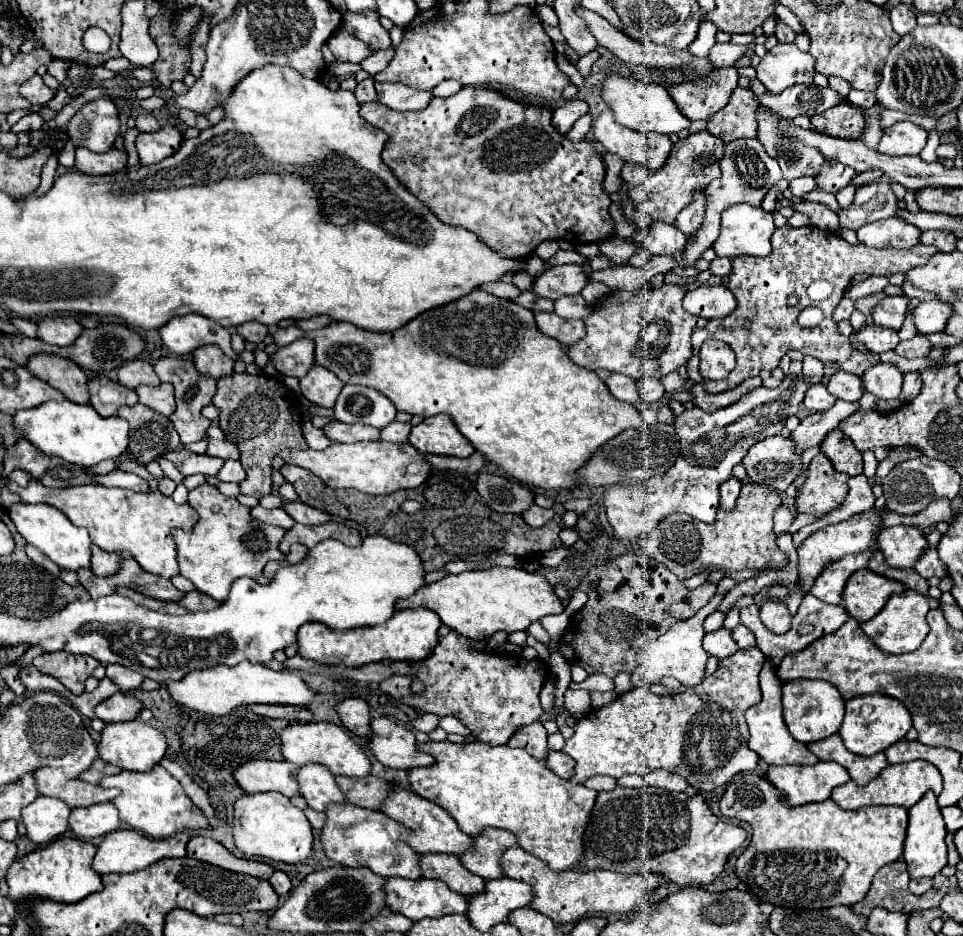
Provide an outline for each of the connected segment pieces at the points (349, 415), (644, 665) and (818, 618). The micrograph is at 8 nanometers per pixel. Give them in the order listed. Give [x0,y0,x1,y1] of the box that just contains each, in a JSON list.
[[334,384,396,430],[632,593,726,686],[740,594,848,668]]

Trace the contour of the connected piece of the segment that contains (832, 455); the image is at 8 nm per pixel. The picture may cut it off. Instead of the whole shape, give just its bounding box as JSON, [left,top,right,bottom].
[820,430,862,476]

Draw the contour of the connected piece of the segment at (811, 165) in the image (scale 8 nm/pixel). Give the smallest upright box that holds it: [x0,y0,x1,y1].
[756,108,826,180]

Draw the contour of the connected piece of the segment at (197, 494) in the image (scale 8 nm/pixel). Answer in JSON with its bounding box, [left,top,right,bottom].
[172,482,286,602]

